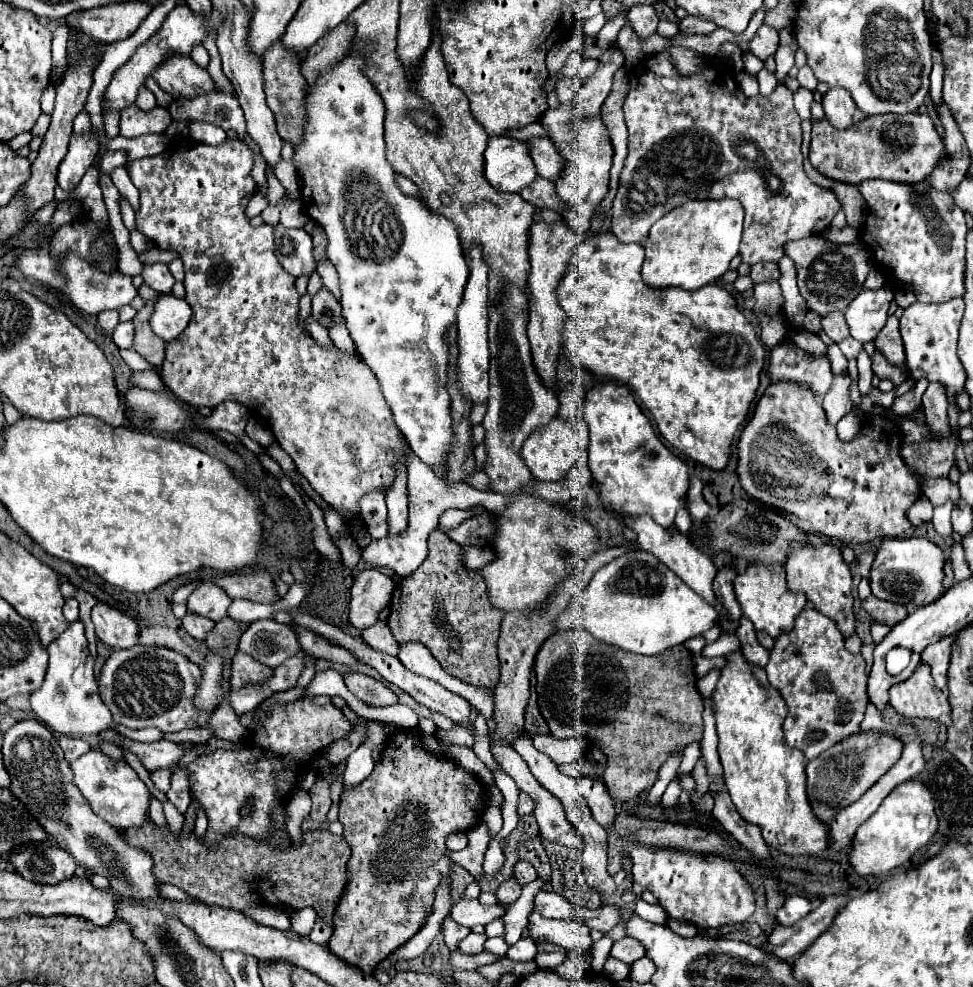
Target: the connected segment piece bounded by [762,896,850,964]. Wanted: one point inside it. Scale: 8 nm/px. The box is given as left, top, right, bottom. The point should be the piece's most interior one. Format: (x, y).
(784, 942)

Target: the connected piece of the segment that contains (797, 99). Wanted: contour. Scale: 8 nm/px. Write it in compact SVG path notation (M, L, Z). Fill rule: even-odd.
M800 88L796 94L794 94L794 108L800 116L800 120L810 120L810 104L814 102L812 98L812 92L806 90L806 88Z

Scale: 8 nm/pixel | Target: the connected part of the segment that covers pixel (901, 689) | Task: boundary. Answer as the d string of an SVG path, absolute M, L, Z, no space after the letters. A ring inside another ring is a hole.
M922 664L914 670L914 674L906 682L892 686L890 706L906 720L922 718L936 722L942 716L950 714L948 696L934 686L930 668Z

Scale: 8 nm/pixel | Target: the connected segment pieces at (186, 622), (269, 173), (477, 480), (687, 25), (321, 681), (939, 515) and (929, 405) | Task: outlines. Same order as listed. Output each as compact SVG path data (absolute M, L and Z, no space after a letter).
M188 612L188 614L182 618L182 626L184 626L184 630L186 630L192 638L196 638L198 642L204 642L206 634L214 628L214 622L210 622L208 618L198 618L198 616L194 616L194 614Z
M272 166L266 168L266 182L268 182L268 192L266 192L268 194L268 200L270 200L270 204L274 204L274 202L278 202L286 194L286 190L278 182L278 178L274 176L274 168Z
M474 472L474 474L470 474L470 478L468 478L468 484L472 486L472 488L476 488L476 490L492 490L490 488L490 478L488 478L488 474L486 472Z
M686 16L684 20L680 20L678 26L682 34L710 34L712 30L716 30L712 22L706 22L698 16Z
M324 670L320 674L316 674L312 678L312 682L308 684L306 692L302 698L312 698L312 696L320 696L320 694L326 694L326 696L340 696L348 702L348 706L352 708L352 702L354 702L354 694L348 692L342 676L336 672L336 670Z
M950 500L944 502L942 506L934 508L932 524L934 524L934 528L936 528L936 532L940 536L950 536L952 534L952 526L950 526L950 514L952 514L952 510L954 510L954 506L952 506Z
M938 382L928 384L924 396L922 396L922 406L926 414L926 424L942 438L950 436L950 424L948 424L948 398L946 398L946 388Z

